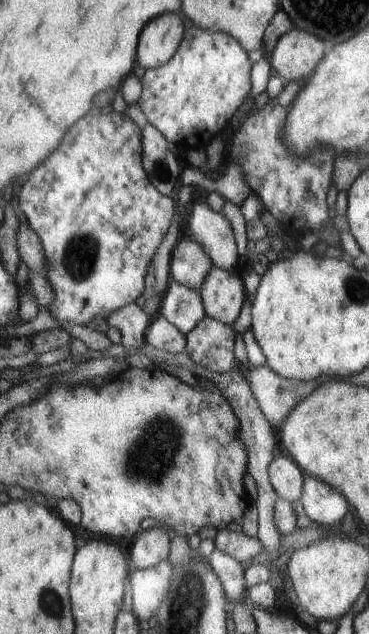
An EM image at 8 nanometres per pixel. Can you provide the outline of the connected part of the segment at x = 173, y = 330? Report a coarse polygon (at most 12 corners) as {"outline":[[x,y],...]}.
{"outline":[[163,314],[146,338],[171,354],[188,350],[187,335]]}

